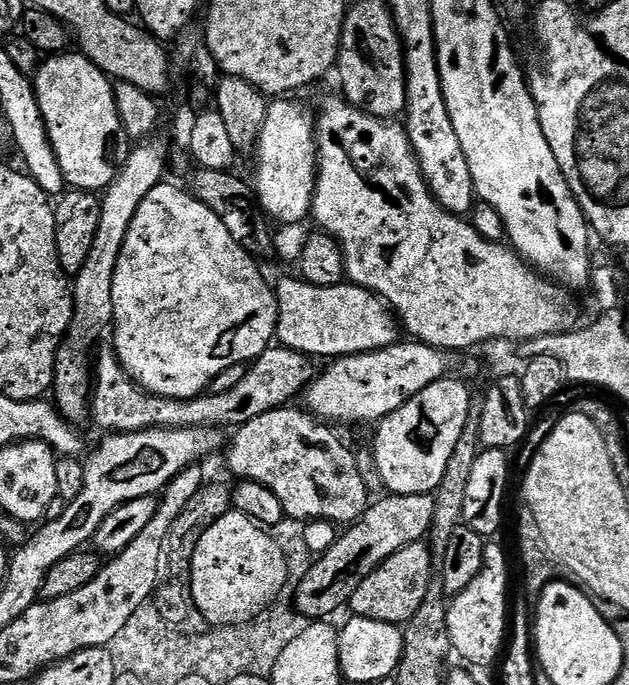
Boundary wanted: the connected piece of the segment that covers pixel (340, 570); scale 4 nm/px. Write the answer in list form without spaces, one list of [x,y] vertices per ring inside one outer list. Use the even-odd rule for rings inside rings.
[[[385,494],[380,500],[369,503],[368,509],[360,515],[359,520],[351,526],[345,527],[337,535],[334,546],[330,546],[330,550],[322,553],[317,559],[320,561],[301,578],[300,597],[294,600],[300,615],[312,622],[332,618],[328,616],[334,615],[343,604],[345,607],[351,601],[354,590],[358,590],[358,586],[362,586],[362,582],[366,582],[366,578],[370,578],[370,574],[374,574],[376,567],[382,562],[386,562],[386,558],[390,558],[390,554],[398,554],[398,550],[402,550],[408,544],[421,543],[431,533],[435,502],[435,495],[432,494],[427,496]]]

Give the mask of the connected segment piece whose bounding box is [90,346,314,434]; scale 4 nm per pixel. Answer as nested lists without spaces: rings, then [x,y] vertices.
[[[270,346],[258,359],[245,367],[242,382],[222,394],[205,394],[192,400],[171,400],[161,396],[149,396],[148,391],[135,384],[120,364],[115,351],[111,347],[101,347],[94,356],[94,379],[92,381],[92,398],[90,401],[90,420],[101,428],[101,433],[145,432],[151,428],[219,428],[235,430],[241,424],[258,418],[258,414],[266,414],[275,408],[282,408],[293,403],[296,395],[303,393],[314,379],[313,361],[301,352],[295,352],[283,346]]]

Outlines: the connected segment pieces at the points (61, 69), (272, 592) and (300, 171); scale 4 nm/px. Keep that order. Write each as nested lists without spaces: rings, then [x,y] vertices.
[[[68,50],[63,54],[49,55],[39,65],[34,75],[34,85],[38,106],[41,107],[48,131],[49,146],[57,156],[65,185],[72,190],[103,193],[114,182],[130,151],[130,141],[122,126],[122,118],[118,118],[113,81],[85,55],[76,50]]]
[[[235,510],[228,511],[202,535],[202,540],[198,542],[193,554],[192,603],[195,610],[204,615],[208,626],[223,630],[251,624],[253,618],[261,616],[281,599],[280,591],[288,580],[288,560],[284,557],[279,542],[272,536],[275,535],[271,531],[261,528],[249,516]]]
[[[276,98],[269,103],[266,126],[256,144],[256,199],[269,221],[300,224],[312,214],[316,189],[316,122],[318,116],[296,98]]]

